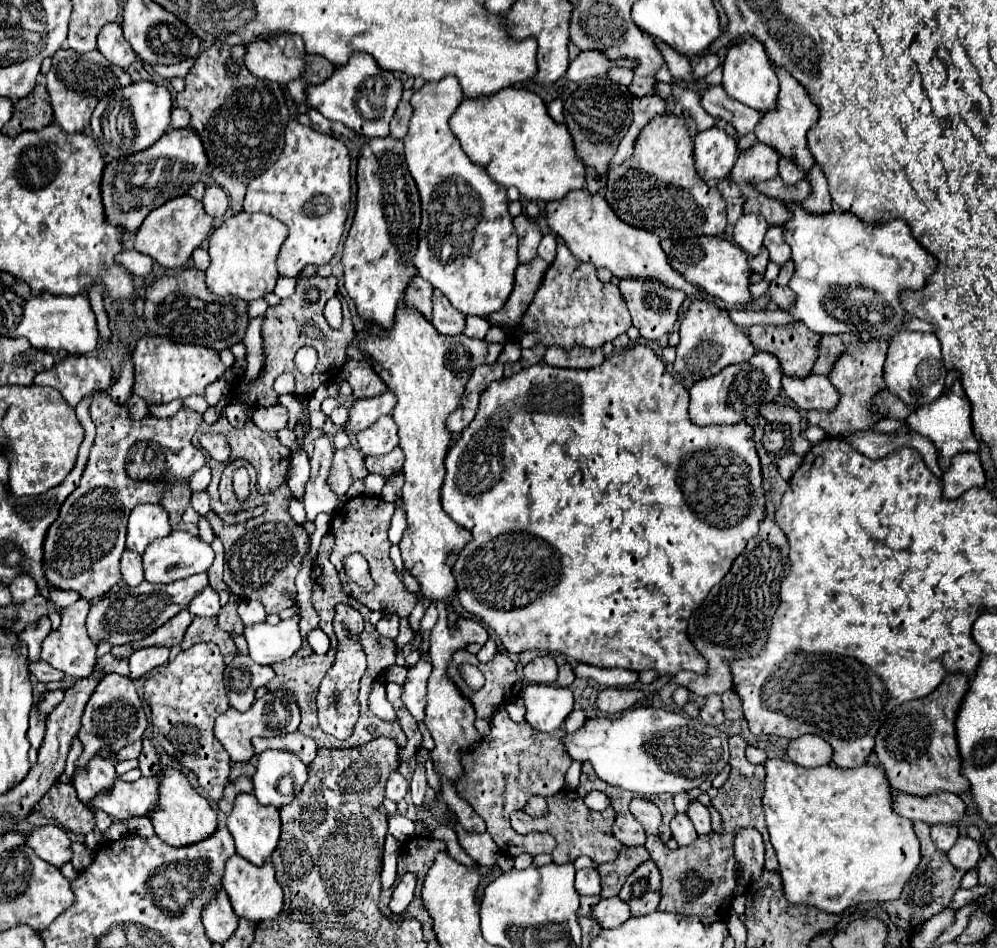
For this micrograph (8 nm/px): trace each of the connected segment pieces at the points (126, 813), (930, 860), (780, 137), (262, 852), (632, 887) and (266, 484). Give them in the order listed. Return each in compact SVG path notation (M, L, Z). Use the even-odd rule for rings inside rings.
M156 776L140 778L136 782L116 778L114 786L108 788L106 792L96 794L90 806L104 810L112 818L128 820L132 816L148 816L148 812L156 804L156 798L158 798Z
M914 822L914 828L916 828L916 834L920 836L920 844L922 844L922 862L918 864L916 872L912 874L912 878L908 882L908 892L904 890L904 894L898 900L886 904L886 912L890 914L892 922L900 928L902 926L920 926L926 920L930 920L936 912L940 912L940 906L948 906L952 902L956 888L960 888L962 876L964 876L964 872L954 868L950 864L948 856L934 846L928 824Z
M776 70L776 74L780 78L778 108L764 114L762 122L756 128L756 136L762 144L776 148L776 152L780 156L796 162L798 168L804 174L808 174L812 170L814 158L812 158L812 152L808 152L808 138L806 136L808 136L808 130L812 128L812 124L816 124L816 120L818 120L818 108L816 108L816 104L812 104L812 100L808 98L808 92L798 84L798 80L794 80L784 70Z
M240 794L234 802L232 814L228 816L228 830L236 842L236 852L246 858L248 862L262 866L266 862L266 858L272 856L272 852L276 850L276 844L280 840L280 814L278 808L274 806L262 806L252 794Z
M652 860L640 864L626 880L618 894L628 902L632 916L644 916L658 908L660 902L660 872Z
M220 420L220 430L222 434L226 436L228 444L230 444L230 461L236 460L236 458L244 458L248 460L256 472L258 472L258 482L256 482L256 488L258 492L270 492L274 490L278 484L284 482L286 478L286 472L288 472L288 458L290 458L290 450L286 446L282 446L276 438L276 432L264 432L260 428L256 428L256 424L252 420L248 420L242 428L232 428L226 420Z

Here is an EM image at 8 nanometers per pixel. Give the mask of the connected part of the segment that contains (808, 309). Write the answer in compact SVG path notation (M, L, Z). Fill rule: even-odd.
M796 204L786 206L794 212L794 218L786 224L786 242L792 248L796 268L790 282L796 304L790 312L778 310L774 314L770 310L728 308L730 320L744 328L752 324L786 326L792 320L800 320L820 336L854 332L890 342L908 316L900 304L902 292L924 288L928 276L936 270L936 258L912 238L904 220L870 226L848 212L812 216Z

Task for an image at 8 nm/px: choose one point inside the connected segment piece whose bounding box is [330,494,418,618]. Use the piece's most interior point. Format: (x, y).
(361, 525)

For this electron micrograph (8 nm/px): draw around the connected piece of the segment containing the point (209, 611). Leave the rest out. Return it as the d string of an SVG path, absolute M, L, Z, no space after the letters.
M210 586L206 590L202 590L200 594L196 594L196 598L190 602L190 612L194 616L202 616L202 618L216 618L220 612L220 598L218 592L214 592Z

